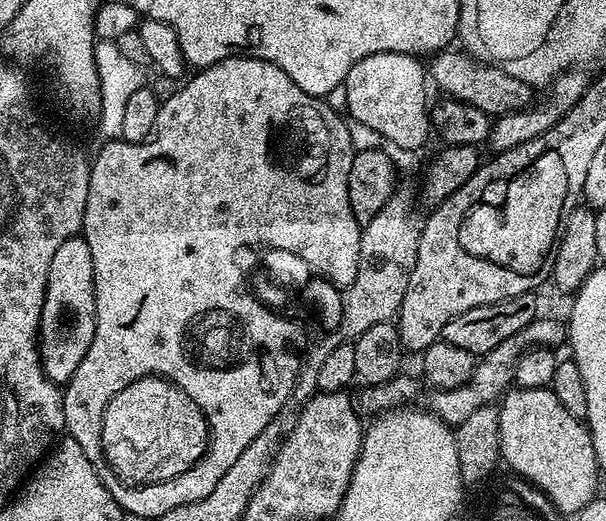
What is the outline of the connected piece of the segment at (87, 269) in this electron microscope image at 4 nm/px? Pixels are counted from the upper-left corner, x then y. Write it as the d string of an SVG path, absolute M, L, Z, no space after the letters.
M77 234L54 250L46 282L46 298L42 302L38 333L40 361L42 370L57 386L67 384L82 358L86 358L86 350L90 350L90 342L94 342L95 325L94 258L90 258L90 246L86 246L83 235Z

